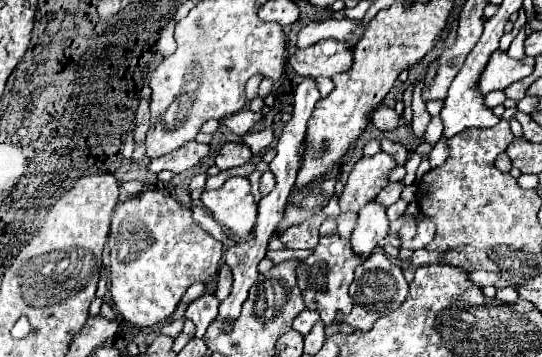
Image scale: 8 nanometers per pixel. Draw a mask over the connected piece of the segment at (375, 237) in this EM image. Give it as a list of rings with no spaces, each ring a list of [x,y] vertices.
[[[372,200],[358,212],[358,222],[352,230],[350,242],[356,254],[368,256],[386,234],[388,234],[386,206]]]

